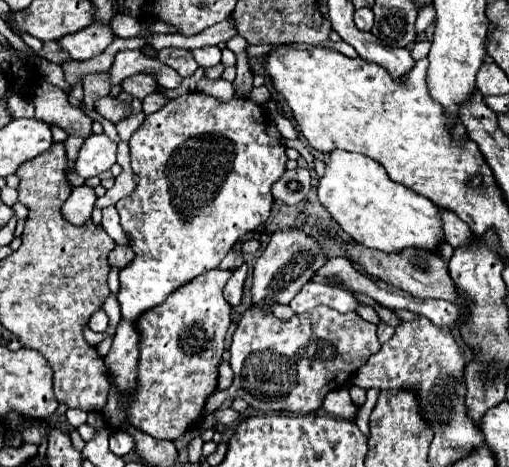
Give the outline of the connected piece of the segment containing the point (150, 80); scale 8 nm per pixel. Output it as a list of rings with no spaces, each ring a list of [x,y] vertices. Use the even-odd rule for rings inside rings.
[[[137,73],[137,75],[127,77],[127,79],[121,83],[121,87],[123,87],[127,93],[131,93],[133,97],[143,99],[143,97],[147,97],[149,93],[155,93],[155,91],[157,91],[157,79],[155,79],[155,75],[151,75],[151,73]]]

